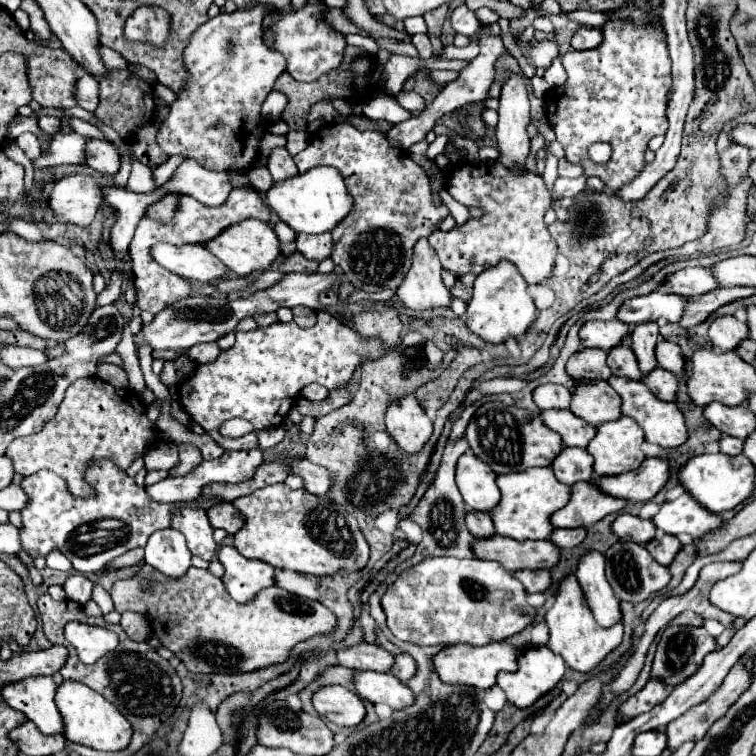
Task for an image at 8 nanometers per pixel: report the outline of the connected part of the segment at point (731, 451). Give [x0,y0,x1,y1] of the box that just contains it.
[719,435,743,455]

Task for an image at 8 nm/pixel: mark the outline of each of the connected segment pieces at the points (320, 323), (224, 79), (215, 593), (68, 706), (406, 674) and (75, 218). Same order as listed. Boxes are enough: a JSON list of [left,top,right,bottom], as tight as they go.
[[179,311,383,449],[157,5,285,171],[109,565,337,673],[55,681,131,751],[389,653,415,683],[49,173,103,225]]

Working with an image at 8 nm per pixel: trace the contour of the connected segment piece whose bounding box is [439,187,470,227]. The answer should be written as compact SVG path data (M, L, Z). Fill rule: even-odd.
M444 187L439 191L439 194L441 195L444 204L449 208L451 216L455 219L456 226L459 227L465 224L470 217L468 208L455 201L455 199L447 193L447 190Z

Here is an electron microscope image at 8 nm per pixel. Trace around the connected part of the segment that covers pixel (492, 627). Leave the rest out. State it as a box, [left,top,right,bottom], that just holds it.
[381,557,537,645]

